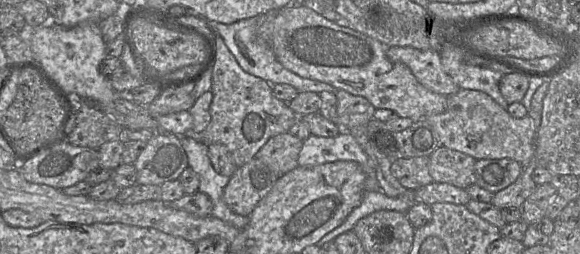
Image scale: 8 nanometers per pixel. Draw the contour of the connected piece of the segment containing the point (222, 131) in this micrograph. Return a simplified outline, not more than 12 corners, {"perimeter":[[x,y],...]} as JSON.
{"perimeter":[[215,32],[211,121],[192,137],[236,167],[297,115]]}

